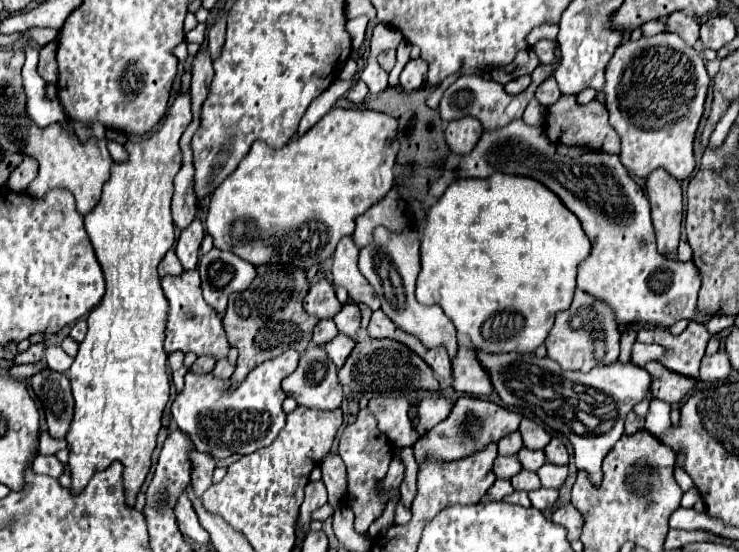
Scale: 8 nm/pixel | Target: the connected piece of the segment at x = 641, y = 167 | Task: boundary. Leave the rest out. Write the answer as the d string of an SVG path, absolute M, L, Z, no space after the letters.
M672 32L640 38L640 40L626 40L620 44L606 66L606 86L604 86L604 106L610 114L610 124L618 132L622 150L620 160L632 176L646 178L652 170L664 168L676 180L686 180L694 172L694 134L698 122L704 112L704 100L708 90L710 78L700 54L684 44L680 36Z

